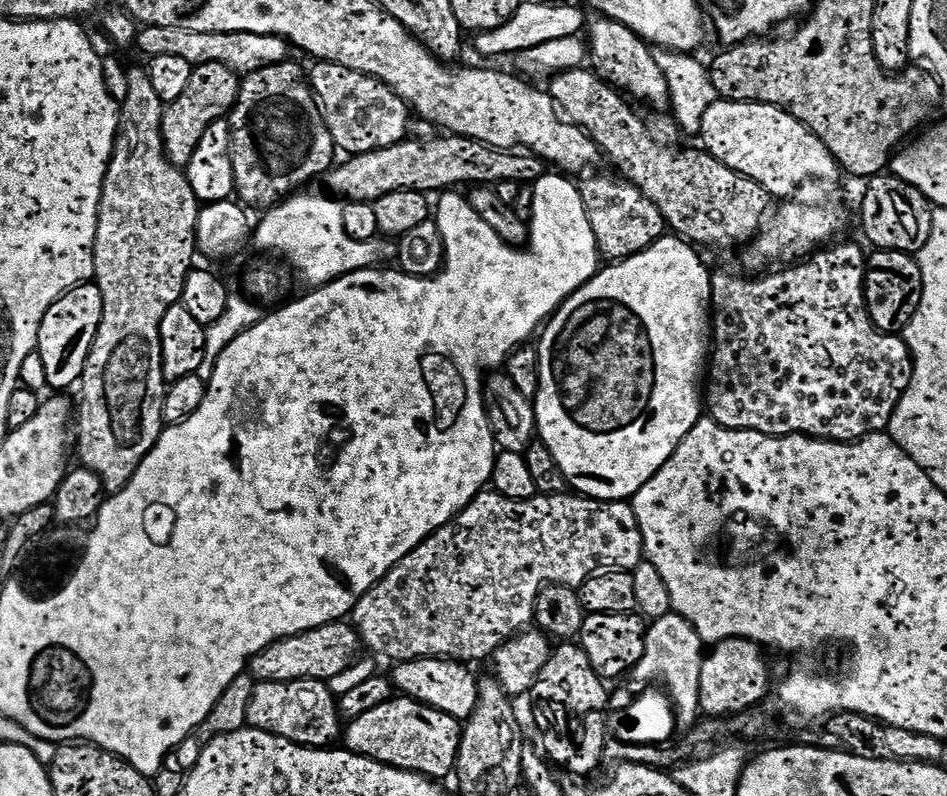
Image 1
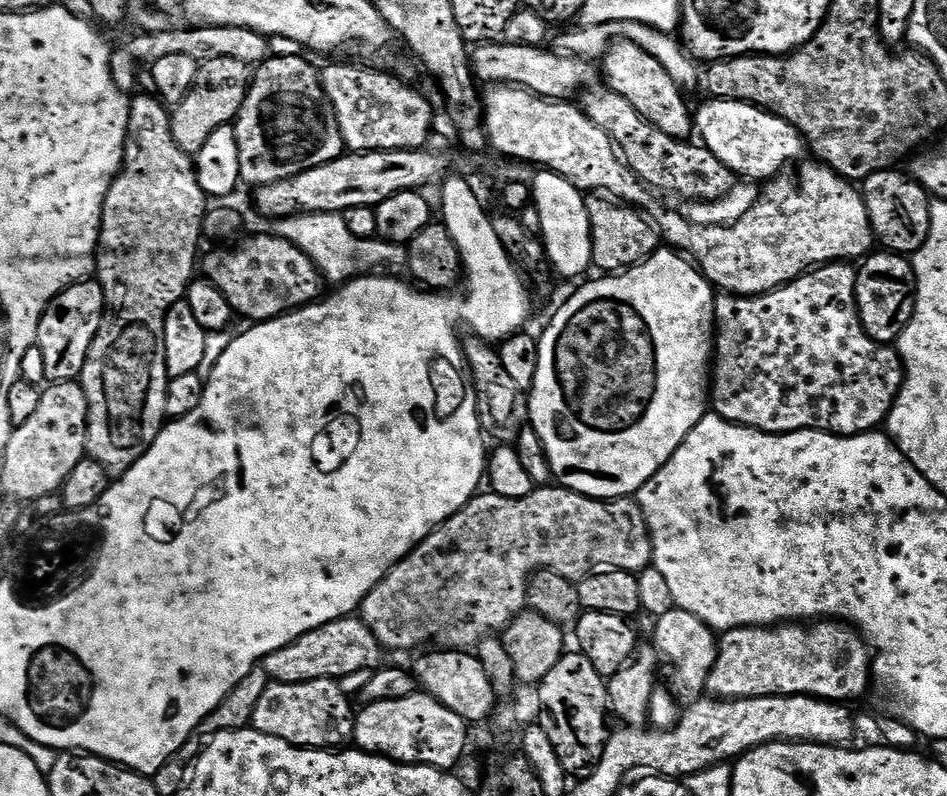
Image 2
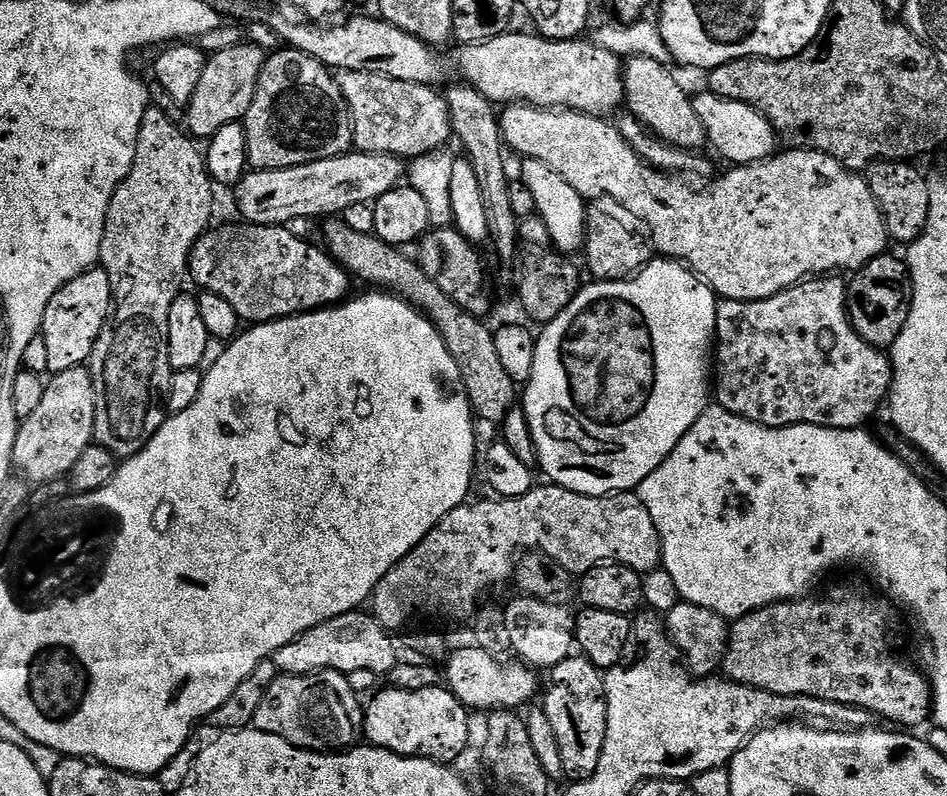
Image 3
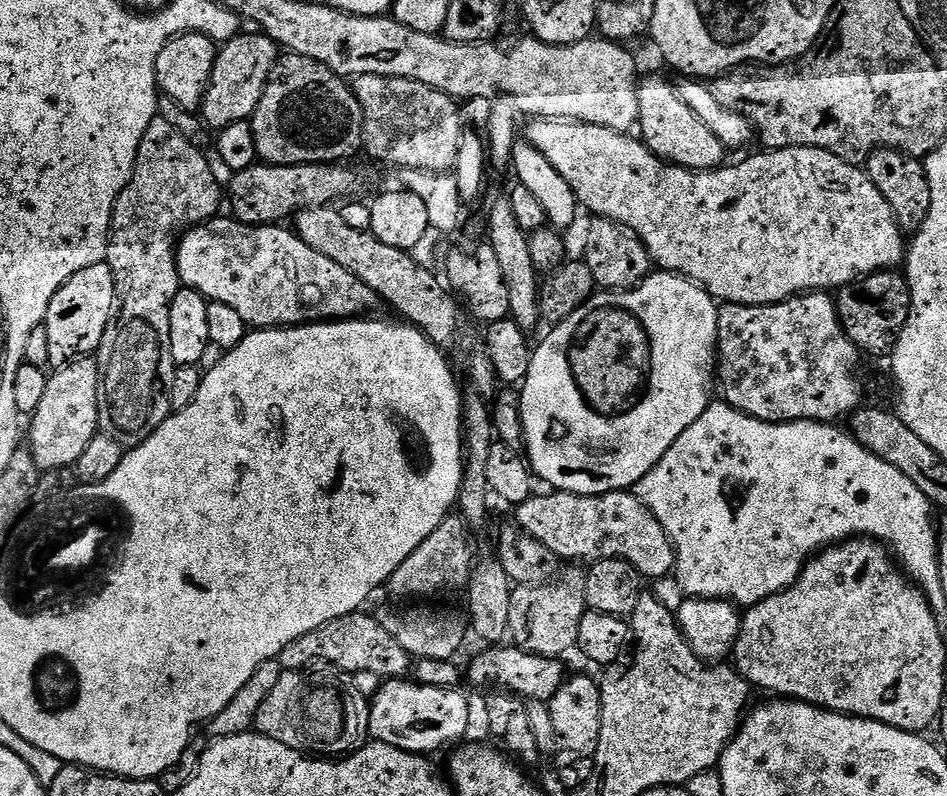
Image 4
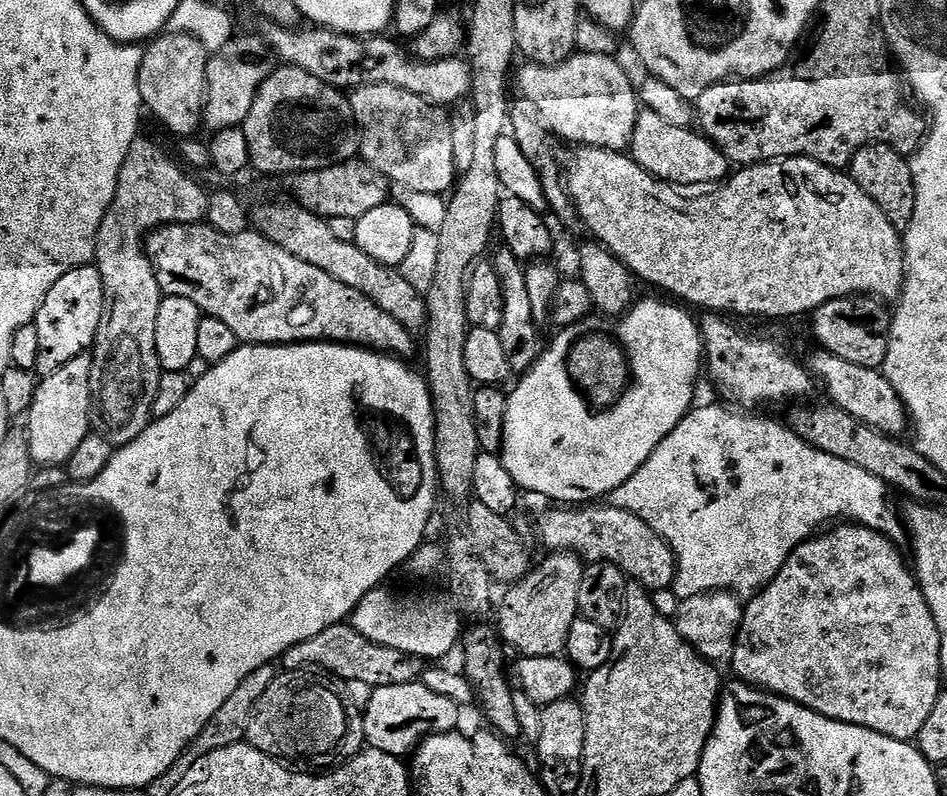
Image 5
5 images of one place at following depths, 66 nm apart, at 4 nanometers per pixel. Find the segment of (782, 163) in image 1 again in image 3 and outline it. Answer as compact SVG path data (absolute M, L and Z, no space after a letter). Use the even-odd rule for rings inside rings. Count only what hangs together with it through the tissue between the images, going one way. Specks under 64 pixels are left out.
M707 90L701 92L701 96L691 97L691 111L701 119L707 143L711 146L713 144L729 160L729 165L756 164L760 160L768 159L777 151L778 133L757 108L751 108L750 105L737 100L724 100Z

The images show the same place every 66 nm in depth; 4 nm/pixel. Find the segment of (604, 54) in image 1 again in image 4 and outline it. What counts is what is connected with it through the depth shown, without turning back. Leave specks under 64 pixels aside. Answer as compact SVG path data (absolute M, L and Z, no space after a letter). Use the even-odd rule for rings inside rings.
M652 76L639 83L640 119L638 126L642 142L653 155L665 158L679 167L691 168L693 171L713 171L723 165L726 150L716 135L698 118L680 99L680 91L674 85L658 76ZM668 124L676 128L676 132L668 132ZM692 136L696 136L696 144L704 144L704 148L696 148L696 156L692 152L684 152L684 144L692 144ZM704 152L704 156L700 156Z

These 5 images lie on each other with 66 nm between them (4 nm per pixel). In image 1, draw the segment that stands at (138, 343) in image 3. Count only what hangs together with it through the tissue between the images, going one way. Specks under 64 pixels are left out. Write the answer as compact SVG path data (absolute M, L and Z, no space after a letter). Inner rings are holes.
M134 66L128 68L128 80L129 80L129 90L127 91L126 98L123 103L120 104L120 132L116 136L116 149L112 151L112 162L108 167L108 173L104 179L104 189L102 190L102 198L100 199L100 213L98 214L98 230L96 231L97 237L99 237L98 242L94 246L94 262L99 266L98 275L95 277L94 283L100 287L102 290L102 322L98 326L98 334L94 338L94 346L90 350L90 354L86 358L86 366L84 367L84 373L80 375L80 383L78 385L78 391L80 391L80 404L78 400L78 456L80 452L79 463L83 467L94 470L94 474L98 474L98 478L102 478L104 483L105 493L111 494L113 492L120 492L122 489L128 485L130 478L134 478L134 474L138 470L138 466L144 461L144 456L150 454L150 450L154 450L154 446L158 442L161 432L164 431L166 423L164 421L164 398L166 393L166 381L164 379L164 351L162 350L162 318L166 318L166 310L170 310L170 306L180 303L180 295L182 290L186 286L186 278L189 272L192 271L194 267L194 261L192 259L197 258L197 242L196 242L196 227L198 226L200 211L202 205L200 199L194 194L194 190L190 186L188 181L188 173L183 168L175 168L175 166L170 162L170 158L166 154L164 149L164 109L166 105L162 102L162 98L158 98L158 93L154 90L154 85L150 83L150 78L148 77L147 67L140 66L140 68L134 68Z

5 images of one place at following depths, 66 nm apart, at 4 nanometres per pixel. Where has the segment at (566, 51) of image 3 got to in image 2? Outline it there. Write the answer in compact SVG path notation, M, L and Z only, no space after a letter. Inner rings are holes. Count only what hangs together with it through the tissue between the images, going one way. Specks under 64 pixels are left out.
M489 42L475 45L471 49L470 59L477 81L489 80L487 83L492 86L526 88L536 96L543 96L545 100L563 101L565 98L572 98L572 95L575 97L581 90L597 83L596 74L598 78L595 63L580 60L577 56L560 56L544 46L535 48L521 44Z

